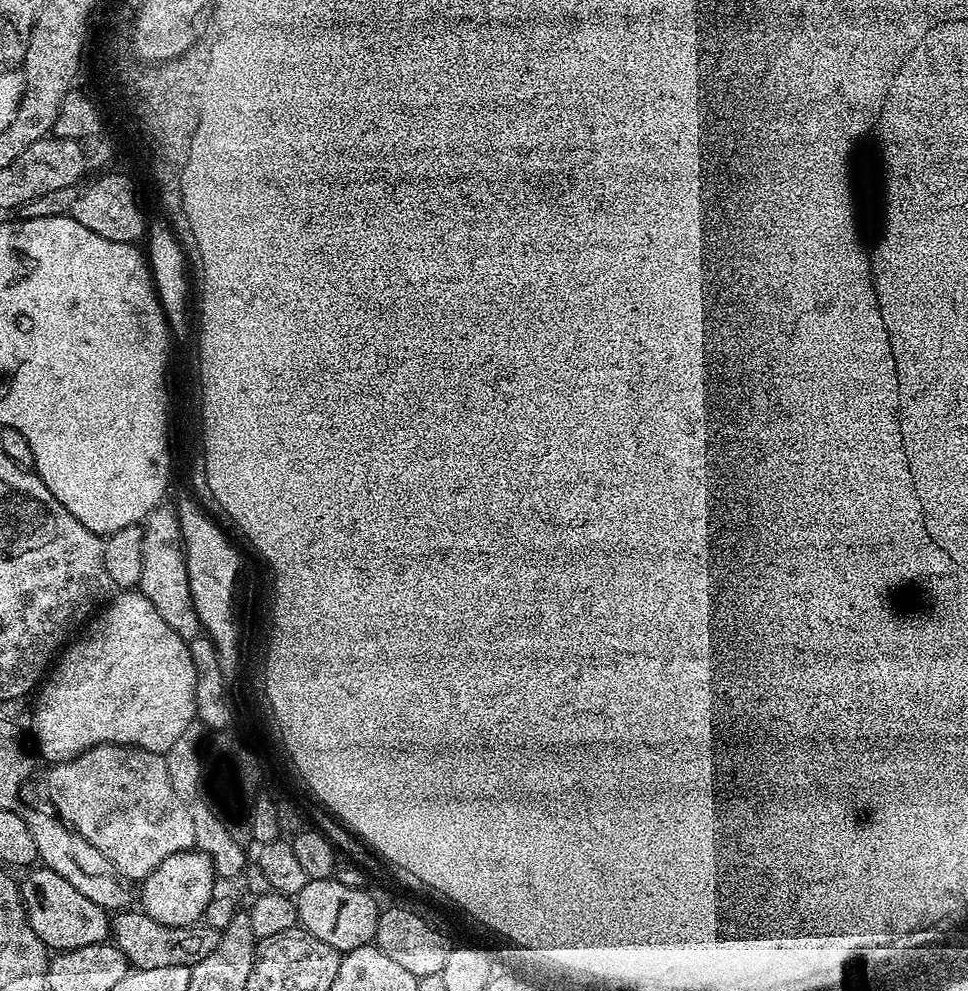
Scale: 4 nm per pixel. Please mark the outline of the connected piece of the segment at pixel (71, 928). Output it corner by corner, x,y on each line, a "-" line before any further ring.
36,866
28,874
24,884
22,880
19,885
20,897
28,910
30,926
48,949
57,954
103,944
109,939
110,916
105,908
78,894
78,890
74,890
66,878
54,874
54,870

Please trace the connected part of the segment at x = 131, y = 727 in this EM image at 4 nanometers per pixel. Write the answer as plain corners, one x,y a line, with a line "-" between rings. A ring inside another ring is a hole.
124,590
116,595
120,596
114,597
115,595
113,595
111,597
111,600
113,599
112,605
104,613
101,611
91,621
91,624
93,624
92,629
88,632
88,637
85,640
73,639
63,649
62,655
55,661
54,667
47,673
46,679
39,685
38,691
35,693
35,696
37,695
36,709
32,712
32,732
36,735
37,749
35,748
35,751
37,753
40,751
48,759
48,762
73,760
76,756
81,756
86,750
96,748
100,744
122,744
134,748
143,748
146,752
167,754
170,746
174,746
176,739
185,735
187,728
184,727
187,726
188,719
190,721
193,719
193,708
195,706
195,668
194,662
191,660
189,641
183,640
182,637
176,634
166,624
162,615
158,614
158,610
151,605
151,602
145,598
141,591

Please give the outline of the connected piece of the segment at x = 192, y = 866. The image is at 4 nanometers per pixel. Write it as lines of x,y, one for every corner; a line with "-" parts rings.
199,850
176,852
164,859
141,883
141,909
146,916
162,925
194,926
205,915
214,898
214,882
217,880
213,860
206,853

